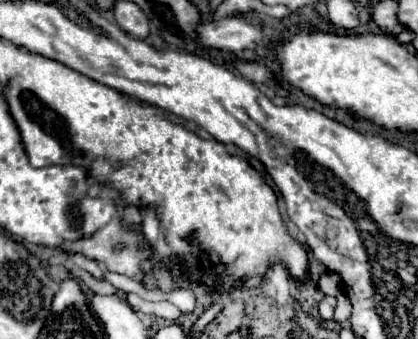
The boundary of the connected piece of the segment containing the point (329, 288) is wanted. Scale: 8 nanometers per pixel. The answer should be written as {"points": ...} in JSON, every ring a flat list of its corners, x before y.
{"points":[[326,272,320,277,319,288,325,295,335,296,342,290,340,277,334,272]]}

